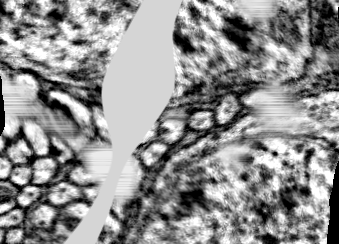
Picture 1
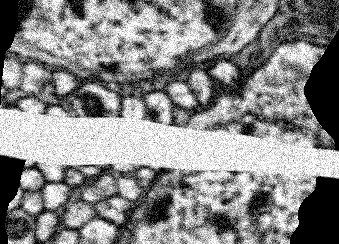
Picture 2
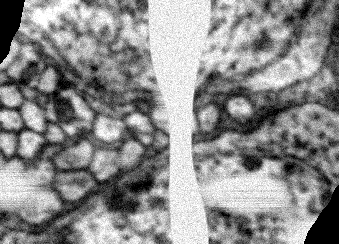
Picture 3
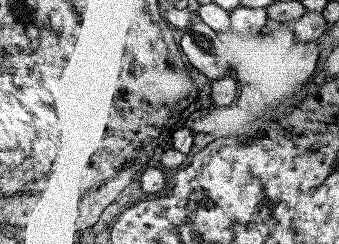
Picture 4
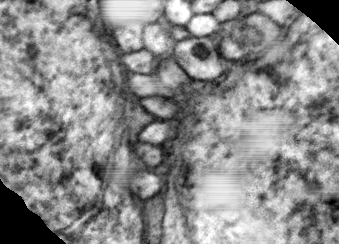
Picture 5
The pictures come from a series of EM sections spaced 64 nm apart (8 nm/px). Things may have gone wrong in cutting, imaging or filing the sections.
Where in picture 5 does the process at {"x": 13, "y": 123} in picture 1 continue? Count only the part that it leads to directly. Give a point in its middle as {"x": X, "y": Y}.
{"x": 224, "y": 9}

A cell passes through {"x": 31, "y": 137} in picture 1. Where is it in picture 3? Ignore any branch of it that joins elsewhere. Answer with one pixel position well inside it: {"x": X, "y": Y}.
{"x": 35, "y": 121}

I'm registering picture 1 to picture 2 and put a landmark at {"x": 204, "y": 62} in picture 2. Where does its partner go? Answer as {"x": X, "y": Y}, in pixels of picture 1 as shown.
{"x": 244, "y": 93}

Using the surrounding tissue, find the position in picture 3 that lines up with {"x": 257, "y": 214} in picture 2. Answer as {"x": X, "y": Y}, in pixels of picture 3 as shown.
{"x": 261, "y": 221}

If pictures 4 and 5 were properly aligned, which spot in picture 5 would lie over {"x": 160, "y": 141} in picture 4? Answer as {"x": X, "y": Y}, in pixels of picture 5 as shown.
{"x": 180, "y": 149}

